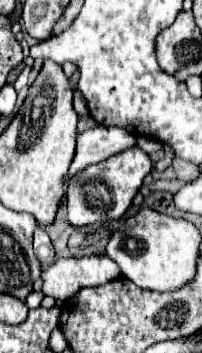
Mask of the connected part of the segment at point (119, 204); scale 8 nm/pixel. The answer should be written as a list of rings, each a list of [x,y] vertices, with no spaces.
[[[126,149],[102,163],[88,165],[78,179],[68,183],[66,199],[68,199],[68,221],[74,227],[90,227],[90,225],[100,225],[104,221],[114,221],[120,219],[126,209],[130,207],[134,195],[138,193],[142,179],[152,171],[152,161],[150,157],[140,149]]]

